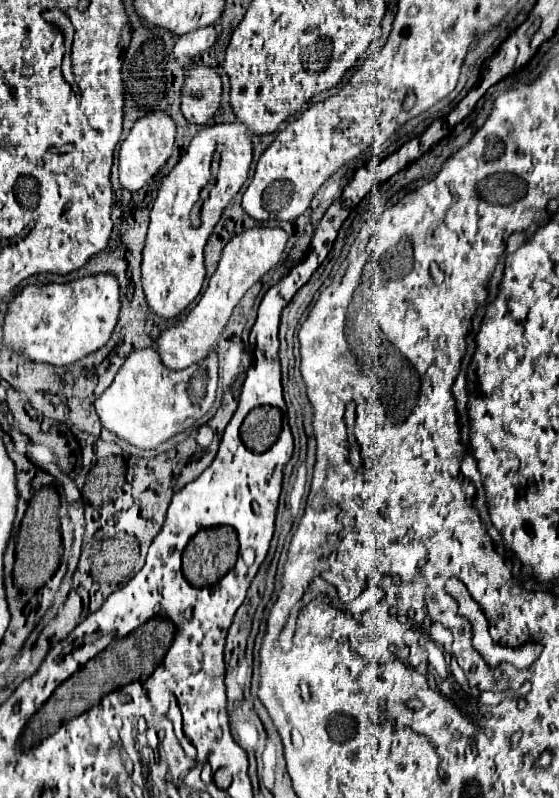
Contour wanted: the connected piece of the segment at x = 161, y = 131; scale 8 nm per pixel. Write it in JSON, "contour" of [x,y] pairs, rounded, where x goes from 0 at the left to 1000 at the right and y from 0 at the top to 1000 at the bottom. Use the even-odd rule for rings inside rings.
{"contour":[[[272,140],[258,148],[250,148],[240,155],[240,160],[233,163],[233,168],[225,170],[225,175],[218,178],[215,190],[211,190],[215,231],[233,241],[247,241],[265,226],[272,226],[279,221],[279,216],[304,198],[308,183],[311,183],[311,170],[315,170],[315,155],[308,153],[308,148],[301,143]]]}

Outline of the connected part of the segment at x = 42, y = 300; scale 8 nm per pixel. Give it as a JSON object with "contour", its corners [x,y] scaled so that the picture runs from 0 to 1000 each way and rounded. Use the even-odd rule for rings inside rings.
{"contour":[[[175,343],[165,348],[143,348],[125,356],[61,356],[39,363],[25,363],[4,406],[4,424],[7,434],[21,436],[25,441],[43,444],[57,454],[82,454],[93,459],[129,456],[172,439],[179,439],[193,426],[208,409],[215,388],[215,361],[204,346]]]}

